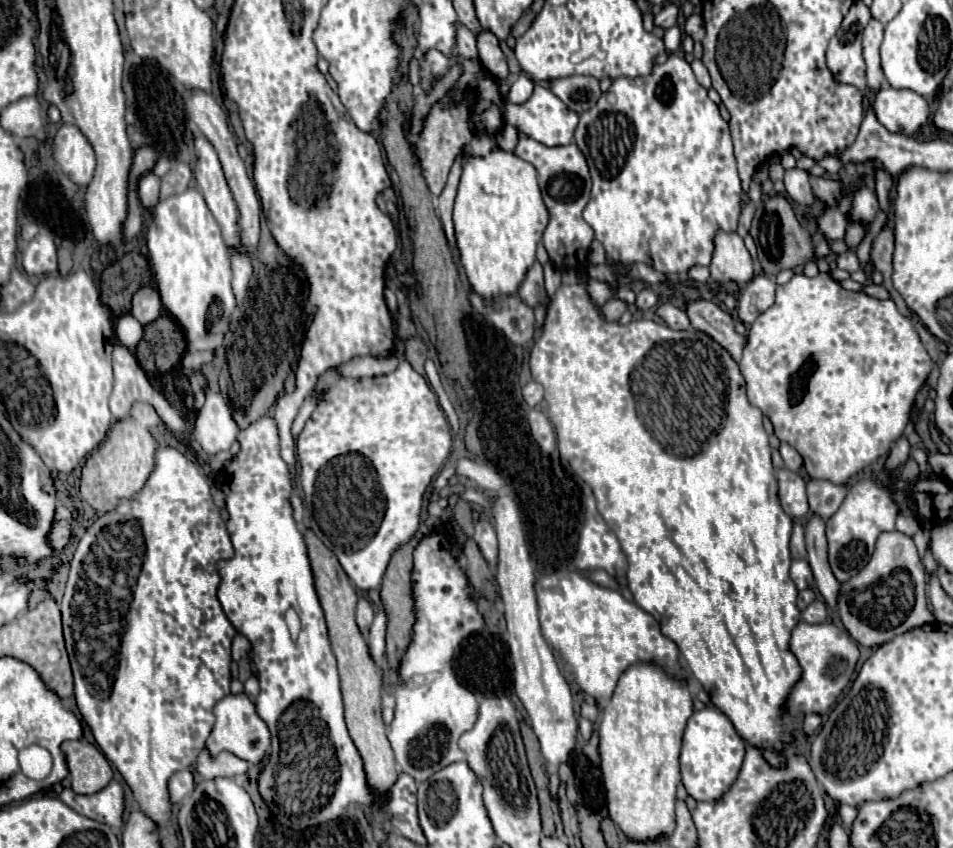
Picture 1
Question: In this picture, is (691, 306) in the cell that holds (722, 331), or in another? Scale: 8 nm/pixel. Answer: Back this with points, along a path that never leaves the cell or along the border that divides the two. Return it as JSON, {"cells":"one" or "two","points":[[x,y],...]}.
{"cells":"one","points":[[706,314]]}

